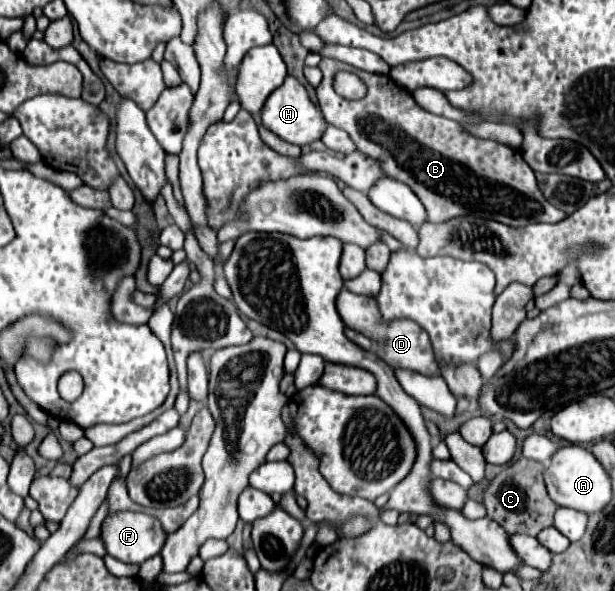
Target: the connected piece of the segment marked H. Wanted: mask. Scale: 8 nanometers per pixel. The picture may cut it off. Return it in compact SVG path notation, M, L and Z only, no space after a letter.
M286 77L284 85L280 85L276 91L270 93L270 97L266 99L266 103L262 107L262 125L266 129L270 129L274 135L278 135L280 139L300 145L300 147L320 139L324 129L328 127L324 117L318 113L316 105L310 101L304 85L298 83L294 77Z

